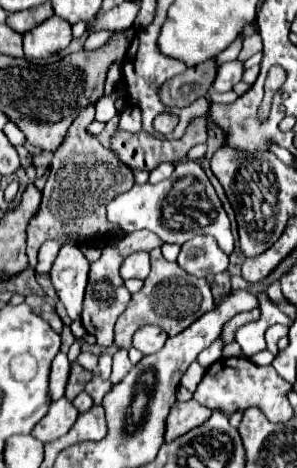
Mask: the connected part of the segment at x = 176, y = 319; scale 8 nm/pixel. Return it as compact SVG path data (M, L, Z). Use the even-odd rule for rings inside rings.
M153 249L151 251L151 275L145 279L143 289L133 295L129 309L123 313L123 319L119 319L119 323L115 325L113 343L117 347L129 349L131 335L137 331L137 327L147 325L147 323L155 323L163 327L169 335L177 335L211 309L215 309L215 303L213 303L209 283L203 277L193 277L185 273L177 263L169 263L163 257L161 249Z

